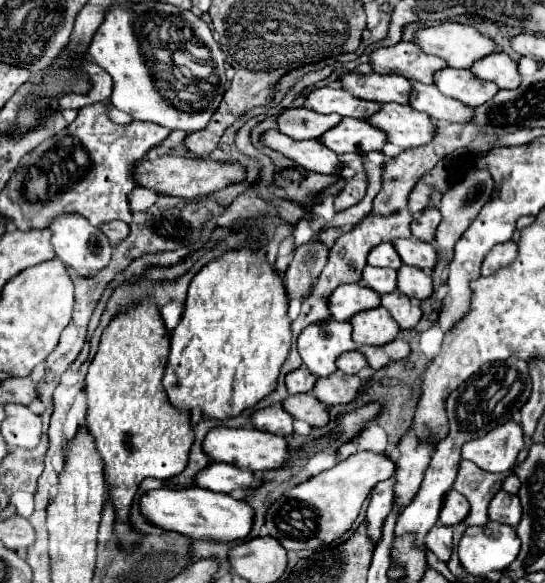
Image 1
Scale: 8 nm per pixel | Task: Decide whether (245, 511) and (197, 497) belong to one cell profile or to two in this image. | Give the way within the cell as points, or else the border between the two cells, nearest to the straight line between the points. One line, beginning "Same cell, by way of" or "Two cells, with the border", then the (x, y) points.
Same cell, by way of (208, 499)

